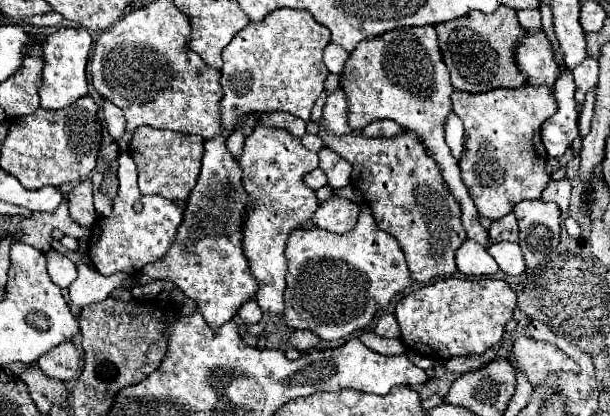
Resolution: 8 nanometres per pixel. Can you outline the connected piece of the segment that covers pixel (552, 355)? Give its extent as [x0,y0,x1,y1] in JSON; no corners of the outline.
[513,337,579,389]

